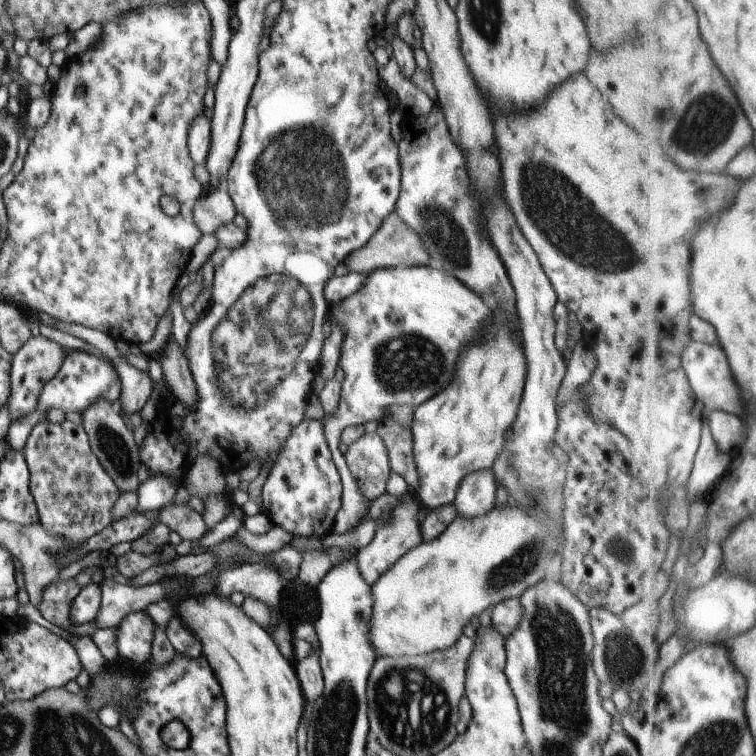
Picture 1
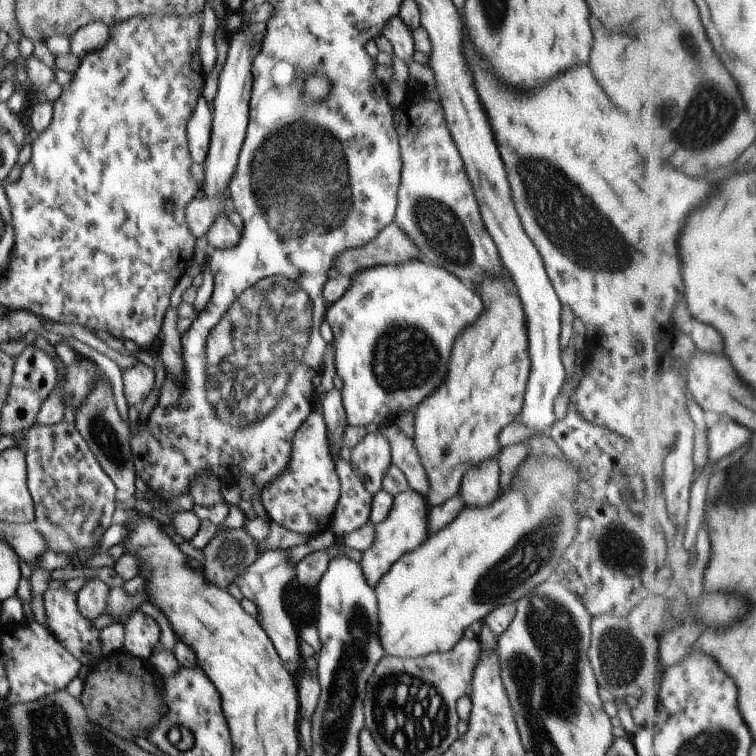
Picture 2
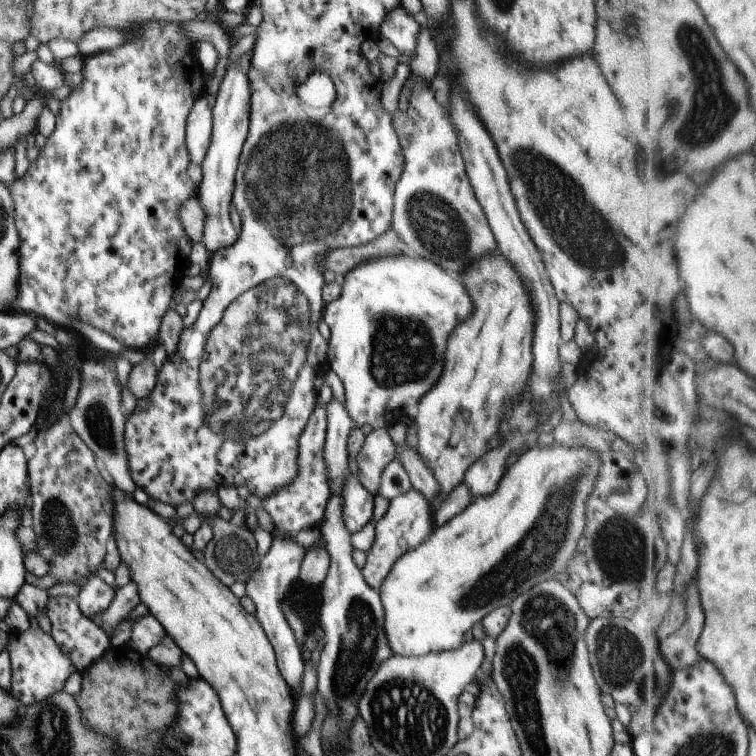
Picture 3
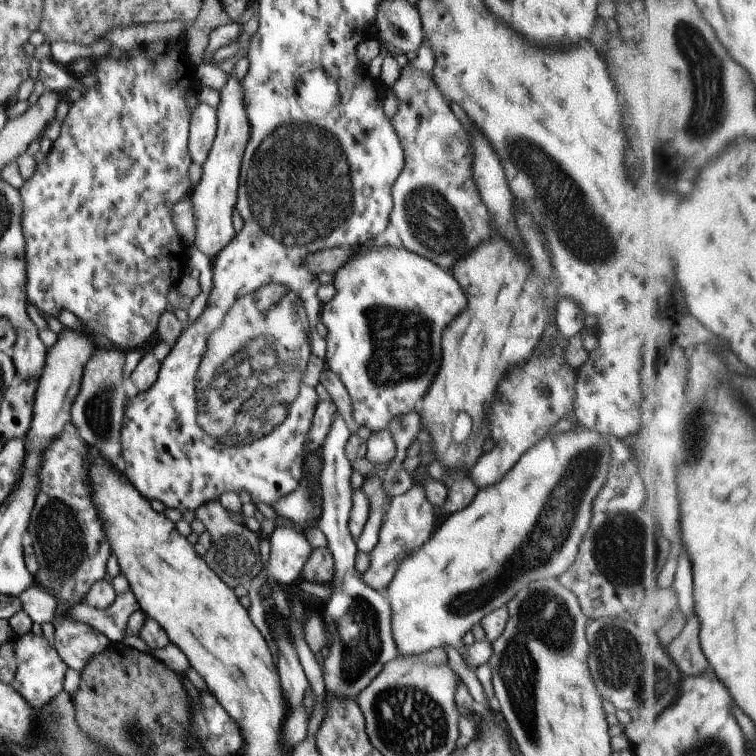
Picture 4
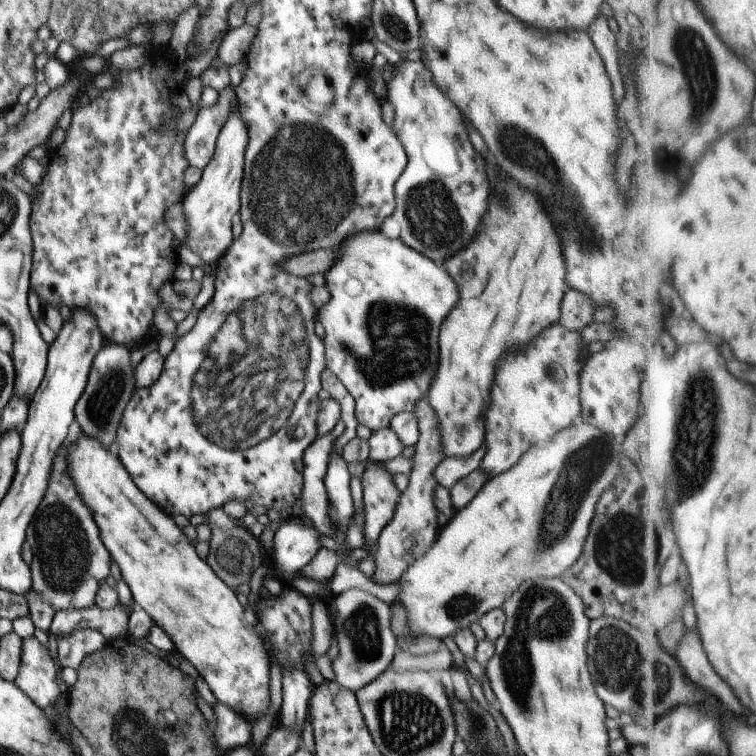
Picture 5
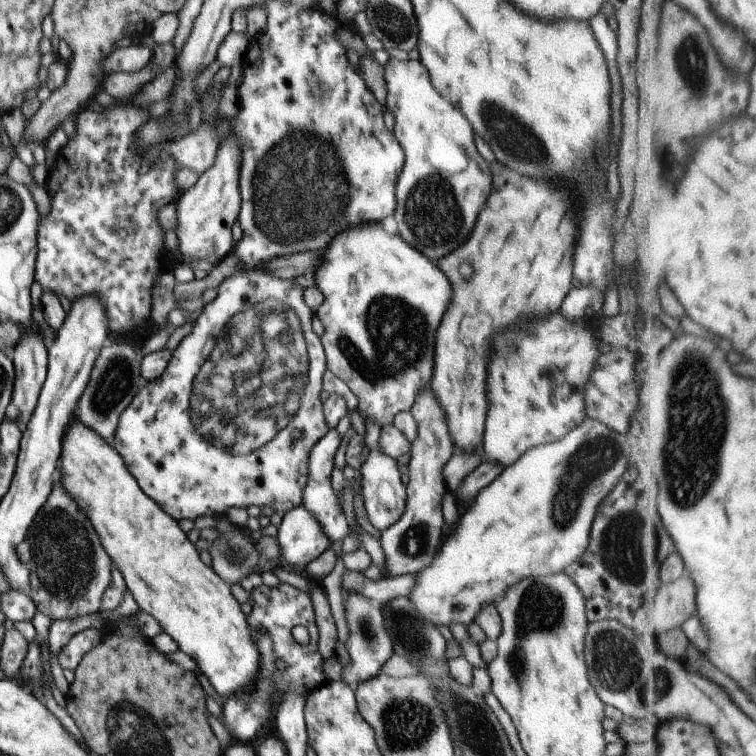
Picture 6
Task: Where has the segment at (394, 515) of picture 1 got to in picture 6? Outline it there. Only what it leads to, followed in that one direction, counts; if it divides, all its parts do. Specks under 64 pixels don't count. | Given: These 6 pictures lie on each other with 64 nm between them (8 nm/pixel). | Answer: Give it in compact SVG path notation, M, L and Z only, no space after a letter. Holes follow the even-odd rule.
M423 389L417 392L409 411L416 422L416 435L410 442L407 482L405 482L406 503L401 516L389 528L380 532L378 540L389 570L389 577L405 573L416 574L429 566L433 554L439 550L444 520L441 503L446 492L442 468L455 452L454 444L449 438L445 413L437 406L437 399L431 390Z

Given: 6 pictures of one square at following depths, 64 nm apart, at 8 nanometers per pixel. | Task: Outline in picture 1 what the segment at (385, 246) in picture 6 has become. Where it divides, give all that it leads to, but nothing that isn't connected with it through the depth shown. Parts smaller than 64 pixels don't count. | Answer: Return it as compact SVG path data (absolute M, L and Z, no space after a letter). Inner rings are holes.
M429 264L399 265L398 267L375 268L366 273L361 286L353 294L343 298L337 305L329 307L327 320L329 316L335 319L343 332L337 364L343 371L344 377L340 383L336 410L329 415L325 413L320 421L331 461L341 483L341 500L334 516L332 532L343 534L358 525L368 508L366 498L360 491L356 480L351 476L344 456L338 449L341 431L346 427L363 425L370 420L371 422L382 421L391 404L407 404L413 408L419 406L431 398L437 390L441 390L453 376L453 364L455 364L455 356L459 348L467 344L465 340L471 342L479 336L481 328L489 320L489 310L475 292L465 288L461 281L450 274L445 274L441 269L433 268Z

